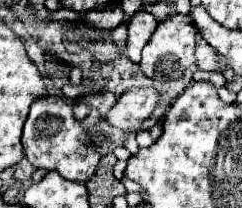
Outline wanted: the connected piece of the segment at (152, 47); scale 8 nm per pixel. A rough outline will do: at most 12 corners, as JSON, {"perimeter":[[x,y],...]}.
{"perimeter":[[190,16],[160,22],[140,68],[154,80],[178,80],[194,64]]}

